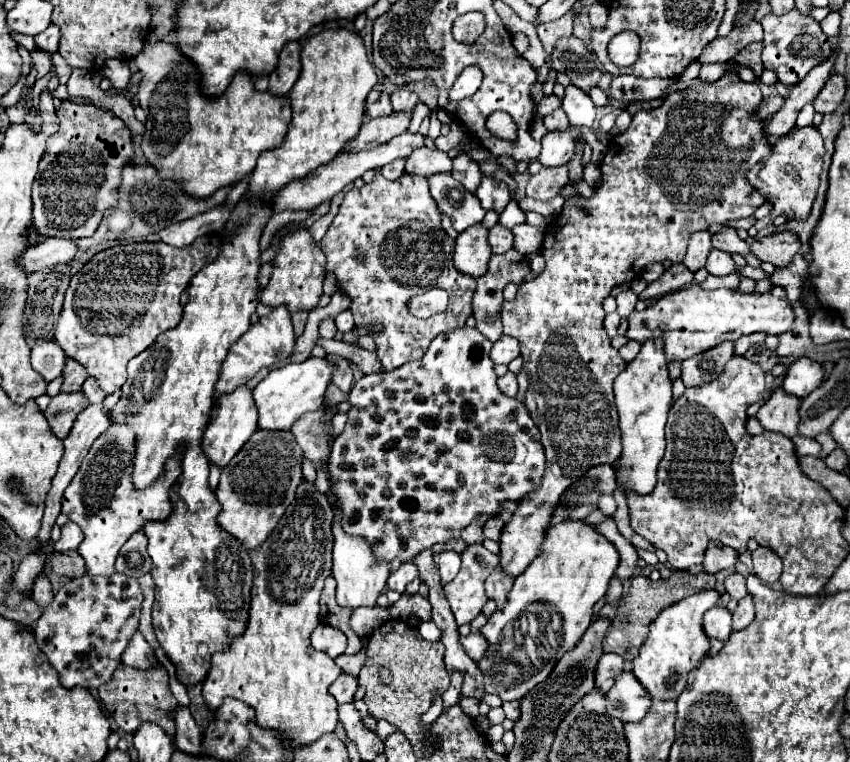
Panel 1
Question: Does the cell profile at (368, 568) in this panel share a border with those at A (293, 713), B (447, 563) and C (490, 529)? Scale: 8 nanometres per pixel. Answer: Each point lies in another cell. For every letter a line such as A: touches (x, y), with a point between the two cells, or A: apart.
A: touches (333, 541)
B: apart
C: apart

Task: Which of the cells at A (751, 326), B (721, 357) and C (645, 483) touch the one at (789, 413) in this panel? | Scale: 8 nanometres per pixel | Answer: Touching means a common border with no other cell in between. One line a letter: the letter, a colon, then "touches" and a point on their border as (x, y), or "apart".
A: apart
B: apart
C: apart

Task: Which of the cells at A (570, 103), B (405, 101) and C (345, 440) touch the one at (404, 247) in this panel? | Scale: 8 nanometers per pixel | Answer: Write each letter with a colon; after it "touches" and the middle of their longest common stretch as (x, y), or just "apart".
A: apart
B: apart
C: touches (425, 351)

